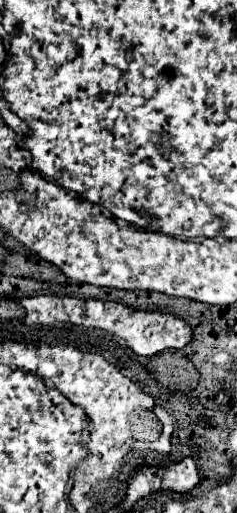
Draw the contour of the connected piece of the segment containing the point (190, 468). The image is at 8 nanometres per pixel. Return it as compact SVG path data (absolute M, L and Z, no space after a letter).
M187 457L165 471L161 487L175 493L191 493L199 485L199 481L201 477L199 477L197 463L191 457Z

